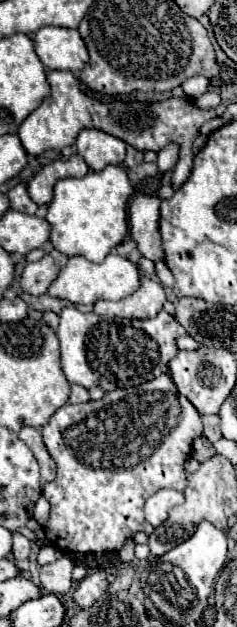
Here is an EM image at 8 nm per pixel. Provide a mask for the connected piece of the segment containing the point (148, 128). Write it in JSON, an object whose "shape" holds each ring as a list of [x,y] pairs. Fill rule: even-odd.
{"shape":[[[49,71],[47,73],[47,83],[51,87],[51,93],[41,101],[41,105],[19,125],[19,139],[25,147],[25,151],[31,157],[41,155],[45,149],[65,149],[71,147],[79,135],[81,129],[87,127],[95,127],[101,129],[109,135],[115,135],[119,139],[123,139],[125,143],[133,145],[139,151],[159,151],[163,149],[169,141],[175,141],[181,145],[181,153],[179,153],[179,161],[173,173],[173,189],[179,189],[183,185],[183,181],[189,177],[191,165],[193,165],[193,153],[191,153],[191,145],[195,141],[195,137],[199,135],[199,127],[217,117],[215,109],[197,109],[191,99],[167,99],[161,103],[139,103],[139,101],[131,101],[131,103],[123,103],[123,101],[111,101],[111,103],[101,103],[93,97],[87,97],[81,89],[79,89],[79,81],[71,71]]]}

